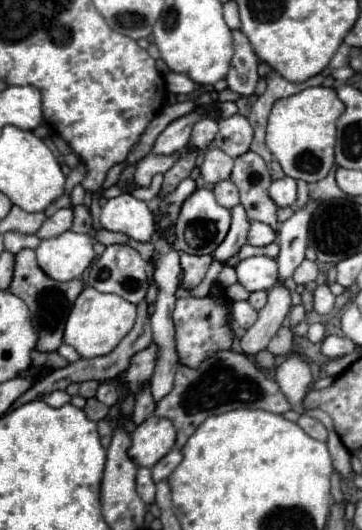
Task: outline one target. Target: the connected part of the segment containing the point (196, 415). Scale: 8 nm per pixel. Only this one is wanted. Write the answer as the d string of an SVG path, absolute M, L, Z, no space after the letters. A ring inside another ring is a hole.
M227 350L227 352L219 352L213 358L209 358L207 362L203 362L203 366L199 366L199 370L179 366L177 376L175 376L175 386L173 386L171 394L167 394L167 398L157 402L155 416L169 418L175 424L177 448L183 448L187 438L209 416L217 416L217 414L223 414L229 410L237 410L237 408L261 408L261 410L269 410L273 414L285 414L291 410L291 404L285 398L285 394L281 392L281 388L277 386L277 382L273 378L269 378L265 372L261 372L251 358L247 358L245 354Z

